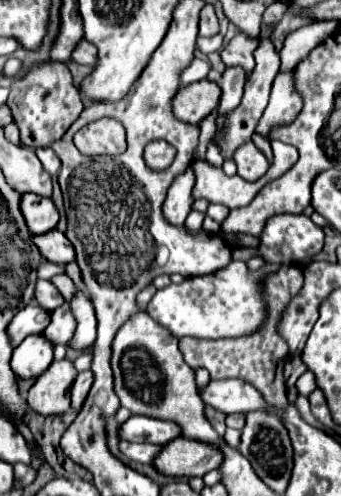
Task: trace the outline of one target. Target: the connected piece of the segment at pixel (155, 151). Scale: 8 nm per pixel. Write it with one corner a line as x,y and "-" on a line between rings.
152,141
144,151
144,159
152,169
160,171
160,169
168,167
168,163
172,163
172,159
176,155
174,151
176,149
166,141

